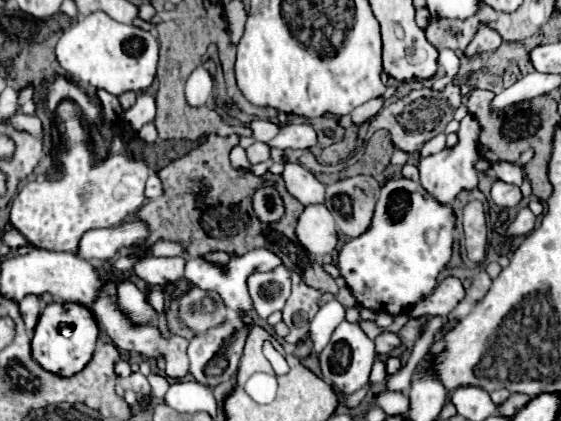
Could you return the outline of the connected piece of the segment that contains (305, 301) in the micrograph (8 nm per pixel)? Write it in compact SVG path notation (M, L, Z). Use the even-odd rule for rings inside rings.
M292 273L292 295L288 297L282 315L284 323L290 327L290 333L284 337L286 343L296 345L308 337L308 323L320 307L322 291L308 287L298 273Z

